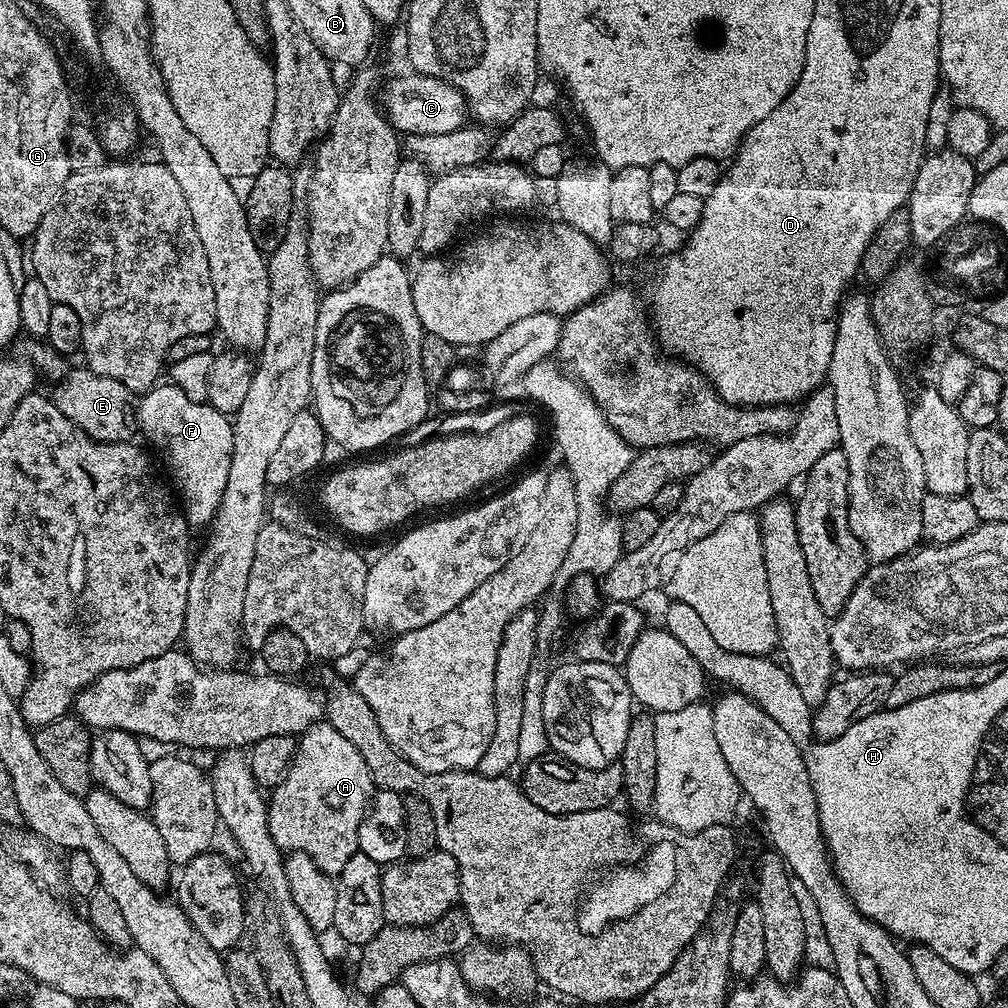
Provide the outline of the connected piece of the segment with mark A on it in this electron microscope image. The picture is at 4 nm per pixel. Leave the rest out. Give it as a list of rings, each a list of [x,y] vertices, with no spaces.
[[[317,722],[303,733],[299,737],[296,745],[296,757],[292,760],[290,770],[286,774],[286,778],[280,784],[275,785],[273,796],[270,796],[270,807],[268,809],[269,814],[269,828],[273,835],[274,840],[277,842],[277,846],[281,850],[287,850],[291,852],[305,852],[315,860],[317,866],[319,866],[327,874],[339,874],[341,870],[346,866],[346,862],[350,862],[350,858],[357,852],[360,847],[358,842],[358,834],[356,833],[360,829],[360,824],[364,821],[364,813],[368,811],[372,797],[374,795],[374,785],[372,783],[372,772],[366,764],[366,758],[362,758],[362,754],[358,750],[358,746],[354,746],[353,742],[348,741],[342,736],[342,734],[334,728],[329,722]]]

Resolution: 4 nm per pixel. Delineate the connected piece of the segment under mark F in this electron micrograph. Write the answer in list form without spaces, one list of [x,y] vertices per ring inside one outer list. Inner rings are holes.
[[[171,382],[157,383],[155,388],[143,393],[141,400],[144,401],[138,404],[139,431],[144,431],[145,438],[164,455],[189,529],[207,529],[215,521],[230,478],[234,450],[233,421],[210,403],[192,400]]]

